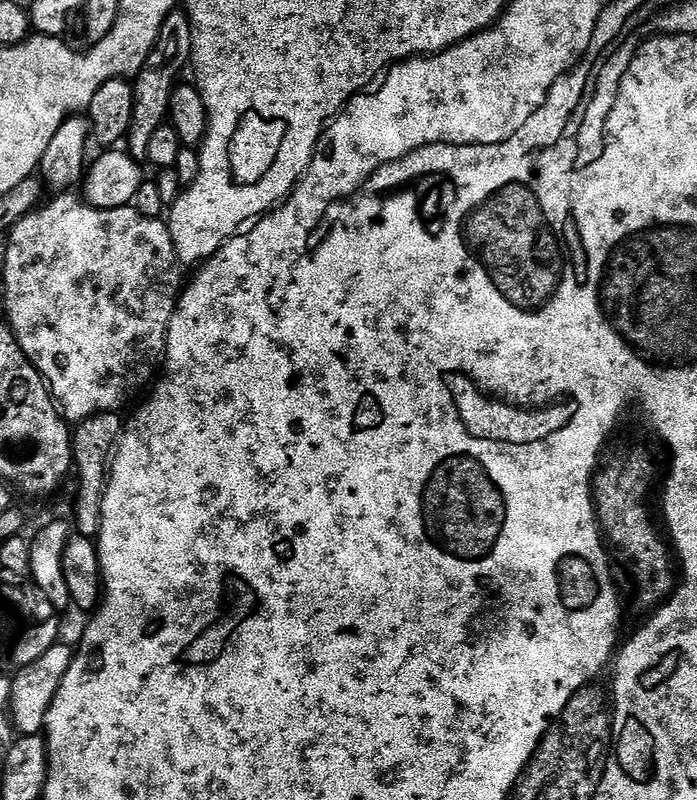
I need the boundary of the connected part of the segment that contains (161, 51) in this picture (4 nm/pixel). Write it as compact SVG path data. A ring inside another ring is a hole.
M183 10L172 12L166 22L162 22L162 30L158 30L158 42L154 42L154 50L150 50L150 58L142 66L142 70L134 77L134 114L132 129L126 137L126 150L138 161L147 161L147 148L150 138L158 126L168 120L168 107L172 91L175 90L180 76L189 67L192 58L192 20Z

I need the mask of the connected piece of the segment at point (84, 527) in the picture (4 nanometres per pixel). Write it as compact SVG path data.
M99 412L90 418L86 418L80 424L75 425L72 432L72 458L74 461L74 480L76 476L76 524L74 520L74 532L77 537L85 540L95 541L100 534L100 523L102 522L102 498L108 488L108 473L110 461L116 451L116 444L126 427L120 412Z

